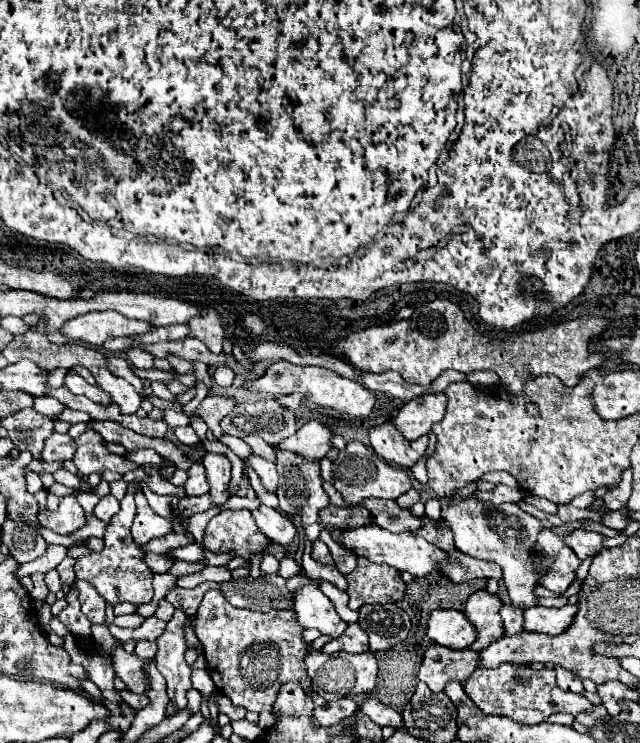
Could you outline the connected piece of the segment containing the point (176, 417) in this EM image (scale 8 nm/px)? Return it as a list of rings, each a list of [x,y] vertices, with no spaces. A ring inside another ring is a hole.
[[[164,411],[164,421],[168,423],[168,427],[186,427],[190,423],[190,417],[178,411]]]

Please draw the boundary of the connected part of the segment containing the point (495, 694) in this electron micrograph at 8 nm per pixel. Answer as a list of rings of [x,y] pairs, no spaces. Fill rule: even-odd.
[[[504,663],[496,669],[476,669],[466,685],[464,685],[466,695],[476,703],[476,707],[486,713],[486,715],[502,715],[508,717],[516,723],[522,725],[536,725],[546,721],[552,713],[580,713],[580,711],[590,711],[592,703],[576,693],[562,691],[556,685],[556,671],[554,669],[533,670],[527,664]],[[522,679],[523,683],[517,680]]]

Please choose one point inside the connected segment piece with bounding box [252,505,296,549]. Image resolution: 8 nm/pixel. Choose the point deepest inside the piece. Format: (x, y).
(278, 529)

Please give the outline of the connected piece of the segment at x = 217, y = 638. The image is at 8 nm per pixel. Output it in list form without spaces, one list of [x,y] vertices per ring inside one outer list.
[[[218,589],[206,591],[198,613],[196,613],[196,637],[204,645],[204,657],[208,661],[206,671],[210,673],[216,689],[232,699],[234,705],[246,711],[270,711],[276,693],[288,681],[300,681],[304,690],[314,699],[314,721],[316,725],[334,725],[344,717],[350,717],[358,705],[354,699],[340,699],[328,703],[312,689],[306,673],[304,659],[310,653],[310,643],[302,639],[304,627],[298,623],[294,609],[258,613],[250,609],[232,607]]]

